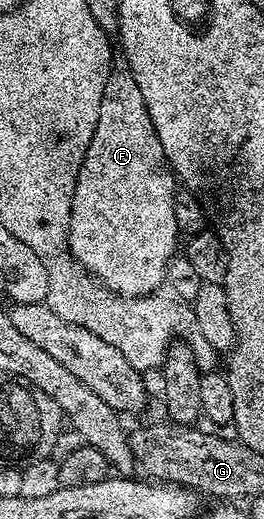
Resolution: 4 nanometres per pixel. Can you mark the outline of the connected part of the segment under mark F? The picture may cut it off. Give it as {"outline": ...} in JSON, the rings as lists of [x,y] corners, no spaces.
{"outline":[[[128,71],[110,72],[105,78],[103,99],[95,135],[79,167],[75,195],[69,216],[69,252],[77,264],[92,275],[109,292],[118,297],[147,297],[166,284],[169,266],[179,253],[179,234],[175,223],[175,174],[165,159],[159,135],[147,115],[143,97]]]}

